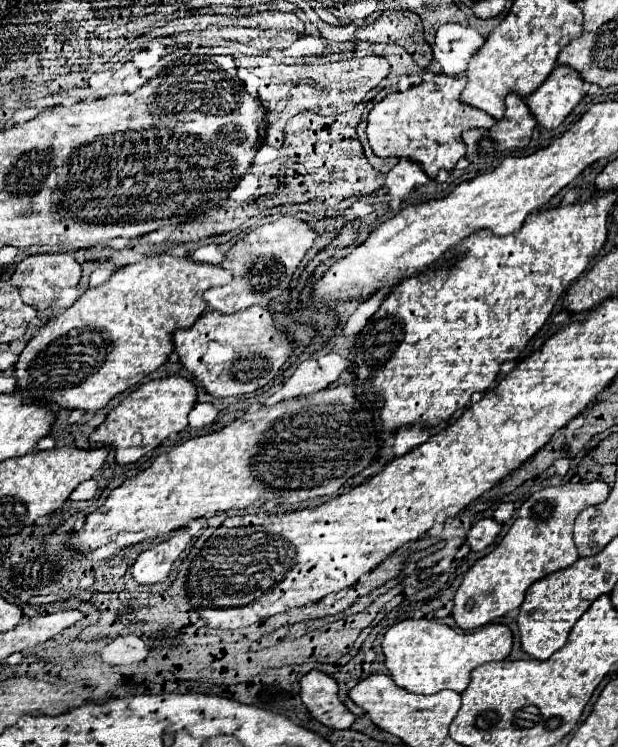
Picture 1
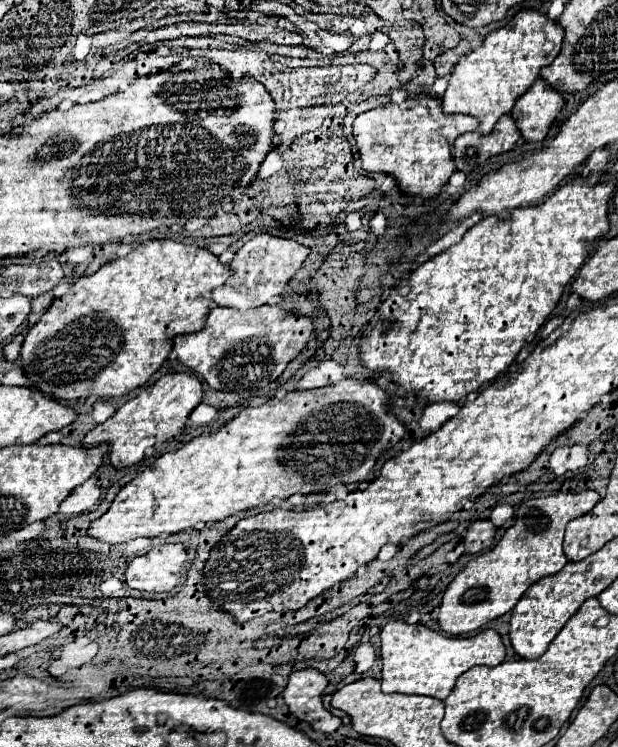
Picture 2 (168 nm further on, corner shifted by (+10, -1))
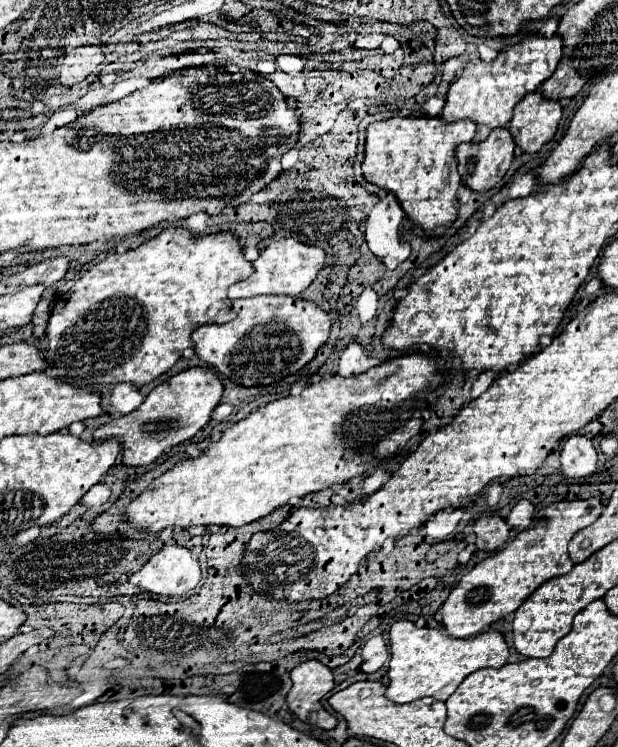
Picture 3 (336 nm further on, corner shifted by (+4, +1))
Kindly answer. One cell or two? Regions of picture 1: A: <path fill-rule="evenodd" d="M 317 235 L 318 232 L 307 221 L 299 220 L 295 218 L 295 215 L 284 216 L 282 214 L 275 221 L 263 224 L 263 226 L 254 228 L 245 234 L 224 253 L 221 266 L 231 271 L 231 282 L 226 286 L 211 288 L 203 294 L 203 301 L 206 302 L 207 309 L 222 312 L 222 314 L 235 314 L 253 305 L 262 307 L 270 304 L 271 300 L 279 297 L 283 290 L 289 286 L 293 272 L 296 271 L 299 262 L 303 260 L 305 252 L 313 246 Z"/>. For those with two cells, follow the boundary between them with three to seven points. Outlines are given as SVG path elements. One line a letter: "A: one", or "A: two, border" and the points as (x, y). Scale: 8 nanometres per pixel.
A: one

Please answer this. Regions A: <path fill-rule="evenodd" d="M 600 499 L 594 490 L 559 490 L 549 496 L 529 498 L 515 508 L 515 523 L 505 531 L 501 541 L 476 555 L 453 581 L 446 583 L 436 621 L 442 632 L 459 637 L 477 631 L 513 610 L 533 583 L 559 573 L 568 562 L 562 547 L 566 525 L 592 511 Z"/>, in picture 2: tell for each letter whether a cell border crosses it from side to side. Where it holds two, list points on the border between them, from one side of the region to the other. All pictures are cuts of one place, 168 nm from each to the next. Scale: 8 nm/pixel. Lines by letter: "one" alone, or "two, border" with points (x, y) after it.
A: one

